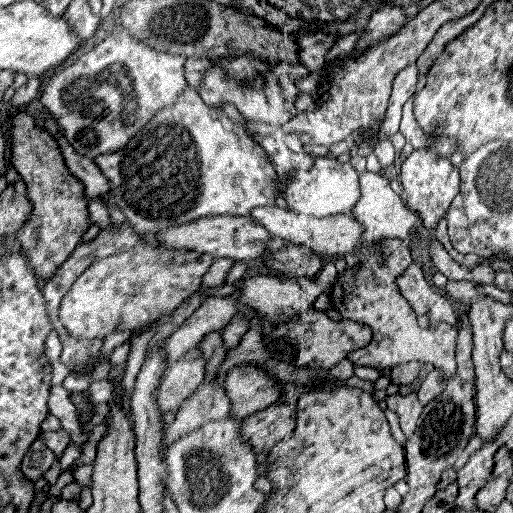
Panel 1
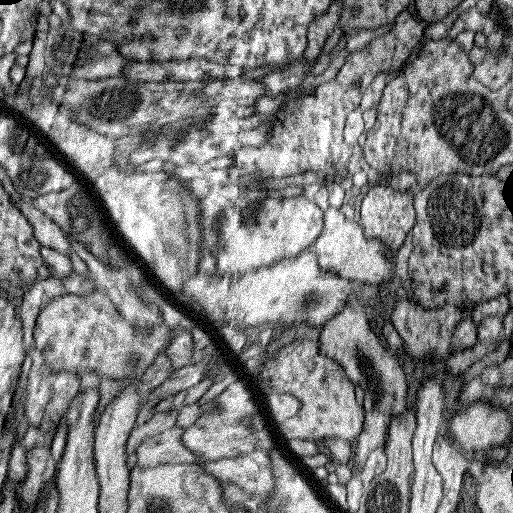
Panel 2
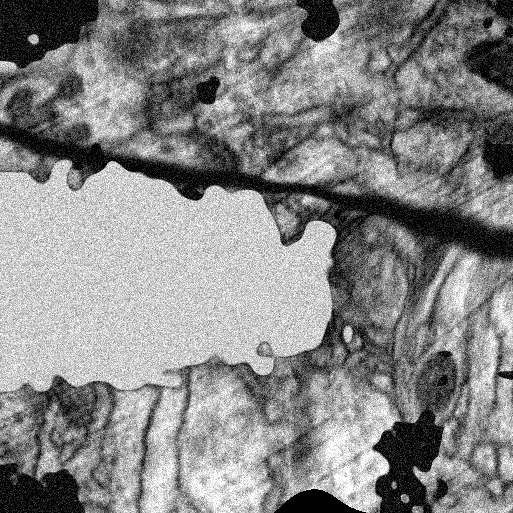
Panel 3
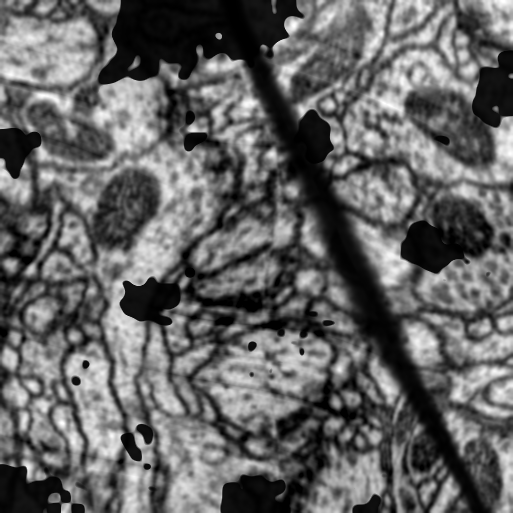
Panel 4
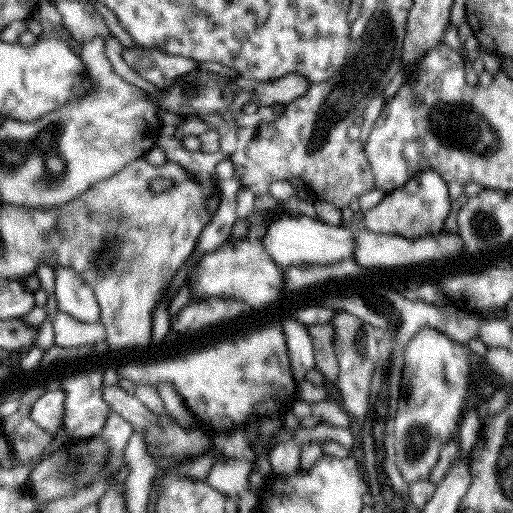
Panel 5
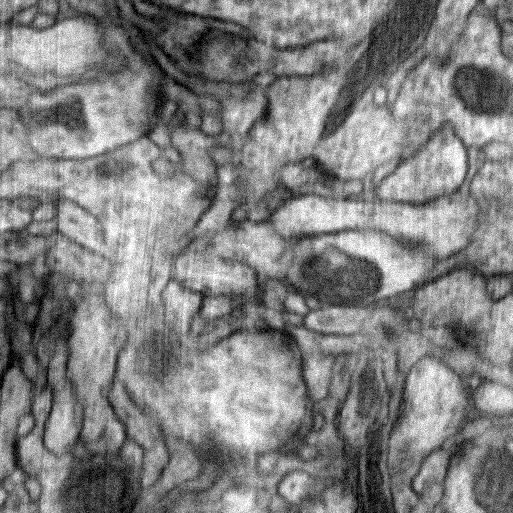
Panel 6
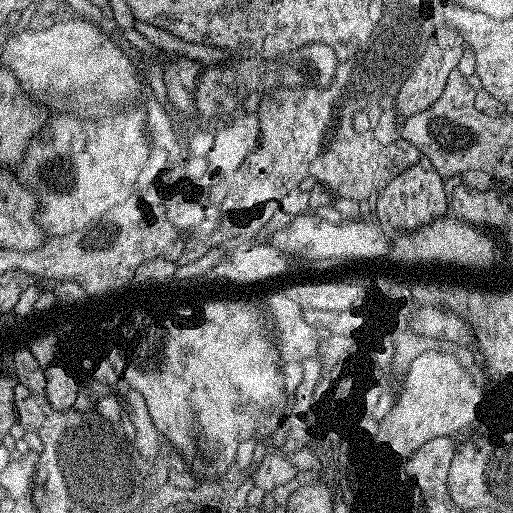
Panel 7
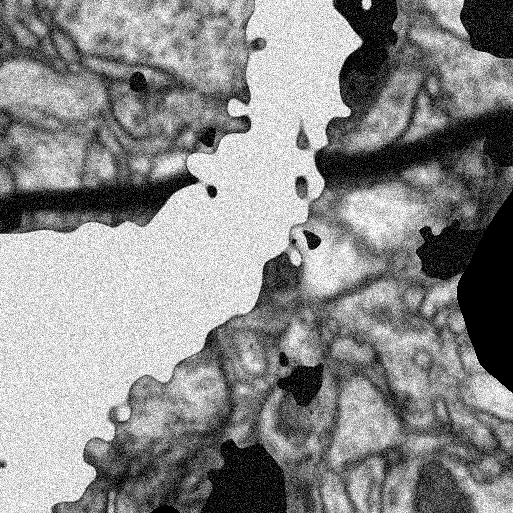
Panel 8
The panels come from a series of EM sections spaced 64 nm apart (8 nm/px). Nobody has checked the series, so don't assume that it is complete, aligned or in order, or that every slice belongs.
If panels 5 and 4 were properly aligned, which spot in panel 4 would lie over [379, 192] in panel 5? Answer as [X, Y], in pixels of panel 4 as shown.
[352, 162]

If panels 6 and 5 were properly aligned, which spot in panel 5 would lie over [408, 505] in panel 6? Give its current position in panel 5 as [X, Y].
[426, 495]

